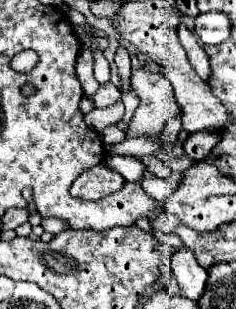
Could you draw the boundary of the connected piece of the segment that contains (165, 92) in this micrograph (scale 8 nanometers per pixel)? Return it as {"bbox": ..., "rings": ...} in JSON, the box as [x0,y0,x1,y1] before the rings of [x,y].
{"bbox":[127,67,179,139],"rings":[[[133,67],[131,87],[137,91],[141,103],[129,121],[127,139],[141,135],[161,137],[167,121],[179,113],[171,81],[165,75],[153,75],[143,67]]]}

